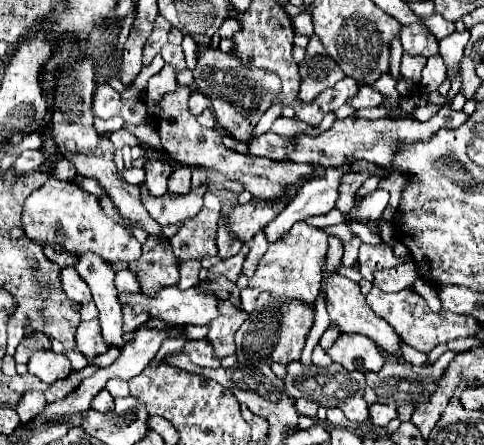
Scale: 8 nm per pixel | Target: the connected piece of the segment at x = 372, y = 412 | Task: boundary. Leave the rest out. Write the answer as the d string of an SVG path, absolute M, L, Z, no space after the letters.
M377 402L377 404L369 406L369 416L371 416L371 424L373 426L385 428L393 418L397 418L397 408Z

